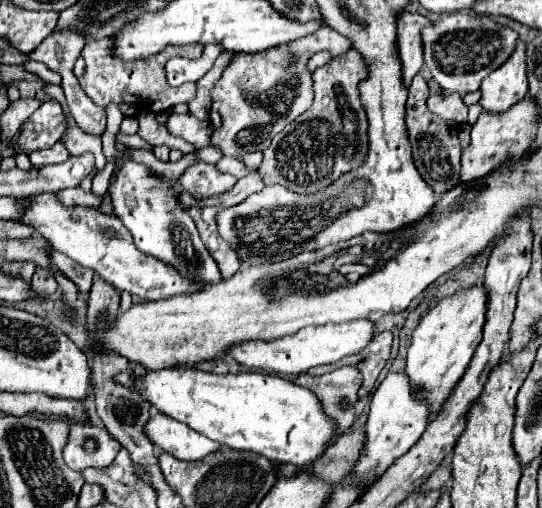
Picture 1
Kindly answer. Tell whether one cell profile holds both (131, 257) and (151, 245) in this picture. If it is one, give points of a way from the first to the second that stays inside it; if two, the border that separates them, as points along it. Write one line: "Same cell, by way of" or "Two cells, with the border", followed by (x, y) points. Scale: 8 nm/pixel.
Two cells, with the border (115, 216), (120, 218), (125, 228), (132, 234), (136, 247), (142, 253), (171, 265), (182, 277), (188, 278), (190, 281), (203, 282), (204, 287)

